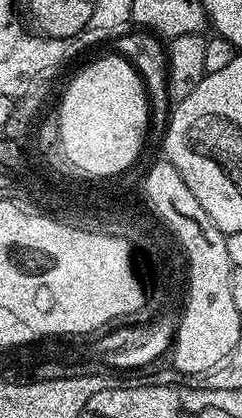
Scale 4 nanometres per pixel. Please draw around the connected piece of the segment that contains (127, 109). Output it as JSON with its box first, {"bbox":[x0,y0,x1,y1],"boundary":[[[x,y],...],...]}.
{"bbox":[61,54,149,178],"boundary":[[[120,54],[93,60],[84,68],[77,68],[73,88],[65,96],[65,116],[61,116],[61,128],[65,128],[65,148],[69,156],[83,168],[89,168],[86,176],[94,178],[115,176],[132,169],[143,152],[143,145],[149,126],[149,97],[145,94],[145,83],[137,69]]]}

